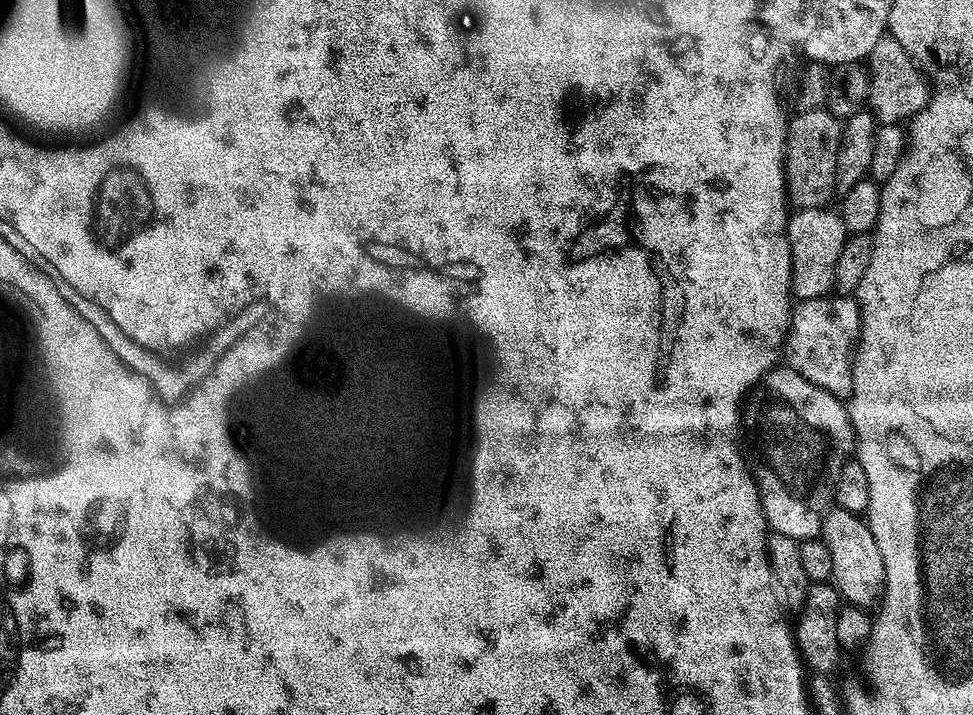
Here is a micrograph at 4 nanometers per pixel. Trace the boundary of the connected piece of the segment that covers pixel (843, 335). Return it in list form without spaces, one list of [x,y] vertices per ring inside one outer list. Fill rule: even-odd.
[[[848,294],[819,296],[813,300],[799,301],[793,307],[782,356],[787,367],[814,382],[814,386],[847,398],[852,394],[852,357],[859,338],[859,303]]]

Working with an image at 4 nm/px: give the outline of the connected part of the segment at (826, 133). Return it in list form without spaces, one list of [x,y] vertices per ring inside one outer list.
[[[815,108],[809,112],[797,111],[788,121],[788,142],[784,146],[784,183],[786,200],[793,209],[823,208],[829,203],[831,196],[837,195],[836,163],[840,149],[842,124],[837,117],[824,108]]]

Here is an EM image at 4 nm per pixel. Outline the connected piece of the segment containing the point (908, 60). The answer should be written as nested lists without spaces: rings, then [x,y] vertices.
[[[885,34],[869,54],[866,67],[870,78],[870,108],[880,124],[900,124],[911,121],[926,105],[930,84],[912,55],[890,34]]]

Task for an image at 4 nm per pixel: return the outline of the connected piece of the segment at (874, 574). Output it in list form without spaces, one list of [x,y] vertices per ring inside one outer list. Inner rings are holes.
[[[834,506],[826,514],[820,536],[826,550],[830,550],[832,580],[841,597],[849,605],[862,609],[867,609],[868,604],[875,605],[884,591],[884,563],[882,550],[878,550],[878,542],[874,542],[874,534],[870,534],[867,519]]]

